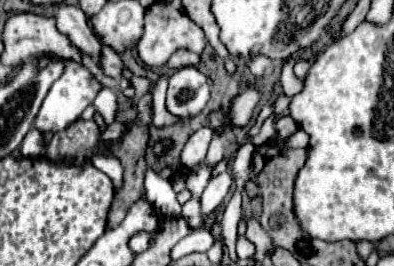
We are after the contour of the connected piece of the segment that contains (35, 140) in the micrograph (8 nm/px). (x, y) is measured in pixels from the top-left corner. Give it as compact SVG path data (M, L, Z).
M33 127L33 129L25 135L25 139L23 139L19 151L21 151L23 157L39 157L39 155L43 155L43 153L47 151L45 135L41 135L39 129Z

